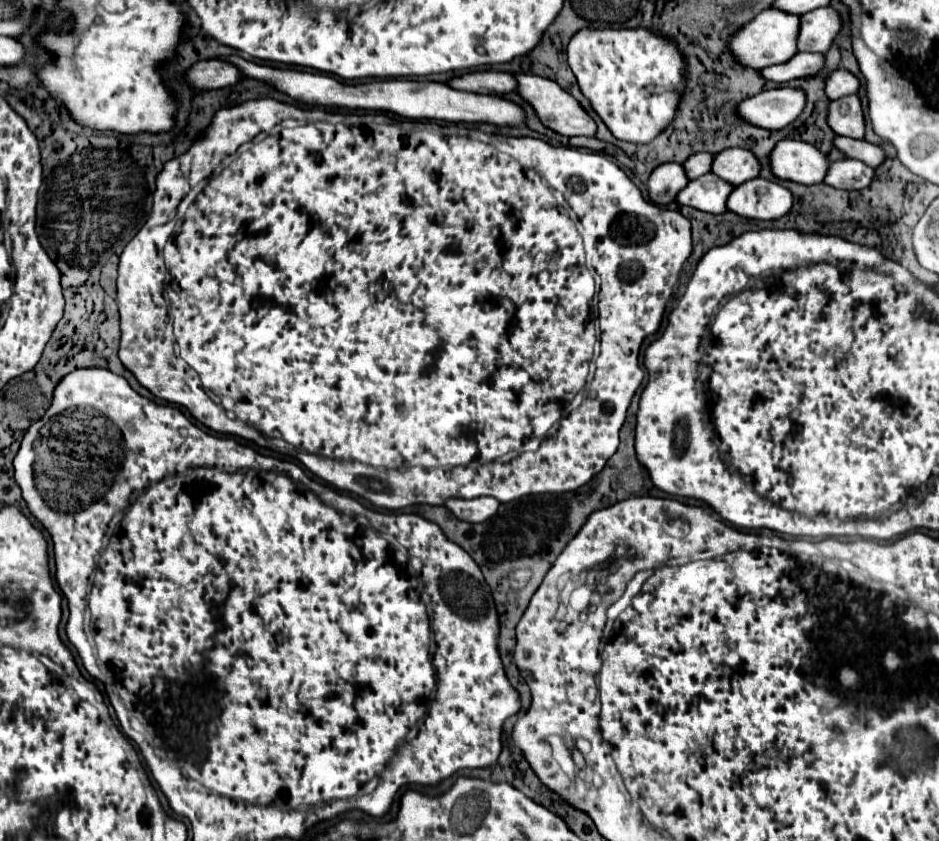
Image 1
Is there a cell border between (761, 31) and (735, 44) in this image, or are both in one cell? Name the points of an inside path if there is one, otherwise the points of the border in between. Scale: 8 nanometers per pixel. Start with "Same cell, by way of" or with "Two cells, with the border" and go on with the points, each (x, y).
Same cell, by way of (748, 34)

